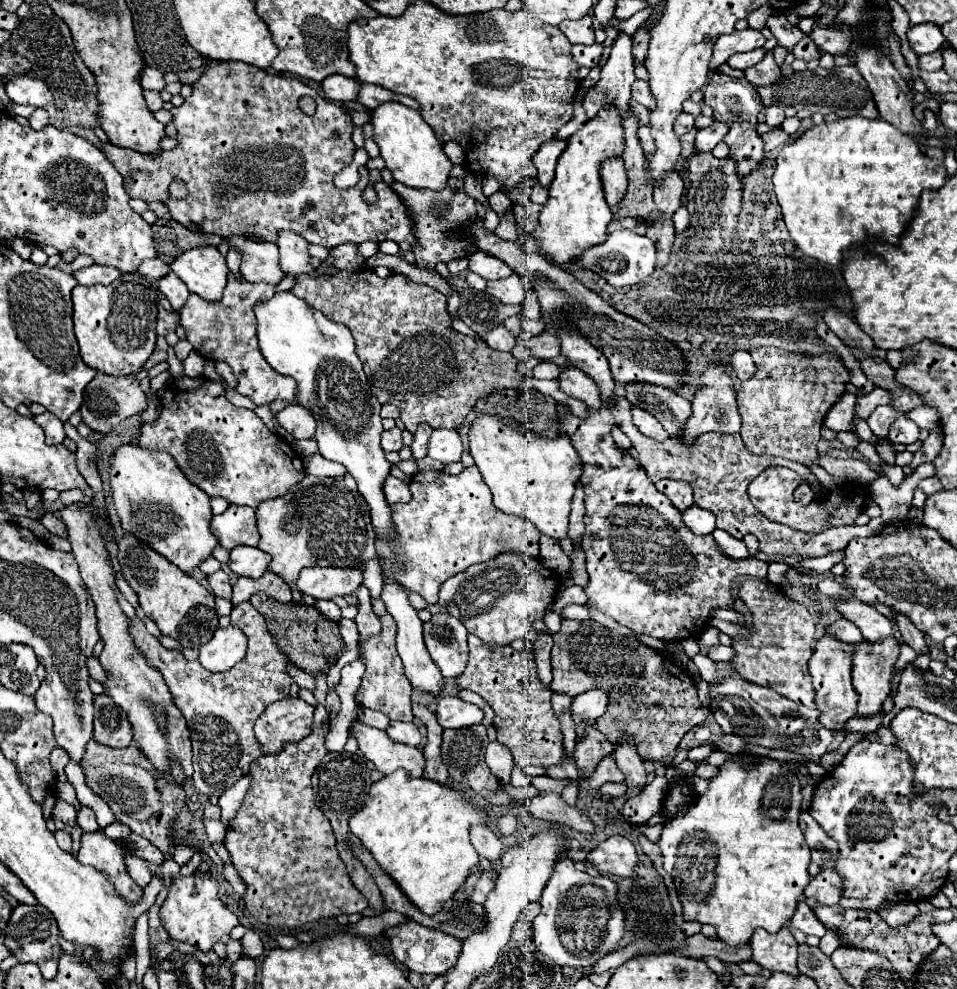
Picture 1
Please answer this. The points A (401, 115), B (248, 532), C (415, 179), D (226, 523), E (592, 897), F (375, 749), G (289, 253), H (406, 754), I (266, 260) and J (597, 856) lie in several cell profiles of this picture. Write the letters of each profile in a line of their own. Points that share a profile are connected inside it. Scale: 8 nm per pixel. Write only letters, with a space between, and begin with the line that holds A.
A C
B D
E
F H
G
I
J

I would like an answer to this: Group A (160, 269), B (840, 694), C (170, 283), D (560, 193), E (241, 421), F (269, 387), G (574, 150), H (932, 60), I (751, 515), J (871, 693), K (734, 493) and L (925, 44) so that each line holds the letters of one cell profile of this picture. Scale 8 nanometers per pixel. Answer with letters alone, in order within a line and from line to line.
A
B
C
D G
E
F
H
I K
J
L

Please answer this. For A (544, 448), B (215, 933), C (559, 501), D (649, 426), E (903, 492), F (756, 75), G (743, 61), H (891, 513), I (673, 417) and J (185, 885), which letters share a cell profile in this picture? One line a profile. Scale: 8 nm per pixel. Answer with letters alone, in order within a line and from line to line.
A C
B J
D
E H
F
G
I

